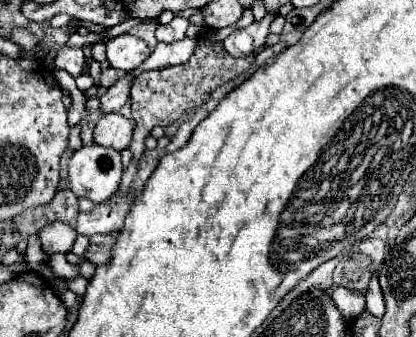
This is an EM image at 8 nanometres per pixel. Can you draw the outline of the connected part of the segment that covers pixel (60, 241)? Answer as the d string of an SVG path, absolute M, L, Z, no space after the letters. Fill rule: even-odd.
M55 221L55 223L45 225L39 231L39 237L41 237L41 243L43 243L43 251L47 255L69 253L71 247L73 247L73 241L77 237L77 231L71 229L69 225L65 225L65 223L61 223L61 221Z

